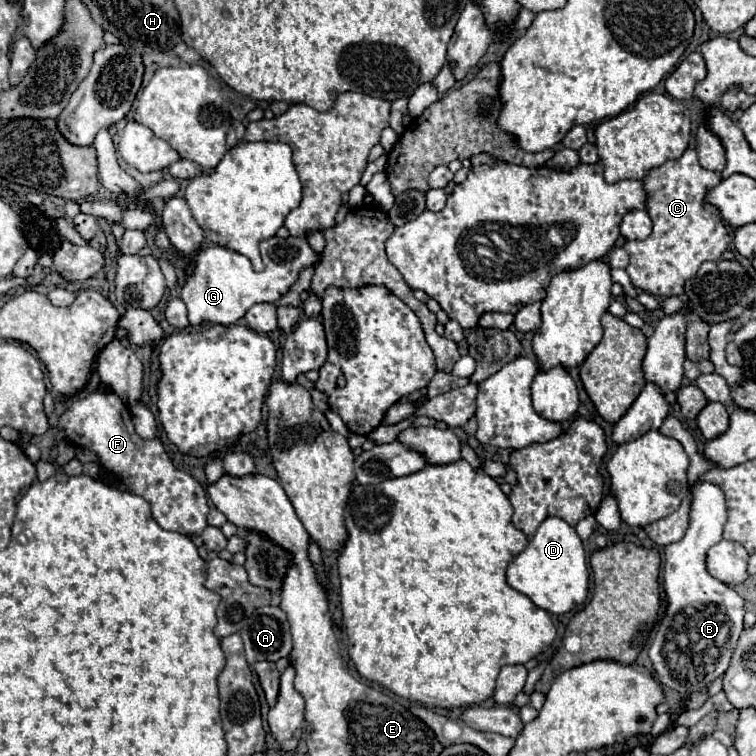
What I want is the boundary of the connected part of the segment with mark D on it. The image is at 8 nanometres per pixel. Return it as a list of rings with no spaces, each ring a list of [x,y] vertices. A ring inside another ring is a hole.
[[[546,517],[536,529],[528,547],[510,563],[506,577],[510,587],[530,597],[534,605],[546,609],[548,613],[562,615],[584,603],[588,597],[590,577],[586,567],[586,553],[576,529],[560,517]]]

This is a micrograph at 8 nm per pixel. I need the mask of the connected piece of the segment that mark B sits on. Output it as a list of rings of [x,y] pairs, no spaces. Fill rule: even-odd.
[[[696,479],[690,487],[692,503],[690,503],[690,523],[684,537],[678,543],[664,547],[664,589],[668,595],[668,609],[658,625],[656,639],[650,647],[650,661],[654,665],[656,679],[674,691],[694,693],[706,689],[716,677],[724,675],[730,665],[732,653],[736,649],[738,637],[744,631],[744,599],[726,583],[714,579],[706,569],[706,553],[712,545],[722,541],[722,529],[726,523],[726,499],[724,491],[716,483]]]

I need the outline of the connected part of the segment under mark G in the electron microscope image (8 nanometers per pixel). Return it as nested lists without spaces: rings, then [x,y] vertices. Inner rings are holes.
[[[272,237],[260,243],[260,257],[264,261],[262,271],[254,271],[248,257],[226,249],[226,247],[206,247],[196,257],[196,271],[190,275],[180,289],[180,299],[188,307],[188,319],[192,327],[200,323],[220,323],[232,325],[246,315],[254,303],[274,303],[280,299],[300,277],[300,271],[306,267],[316,267],[320,255],[308,245],[304,237]]]

